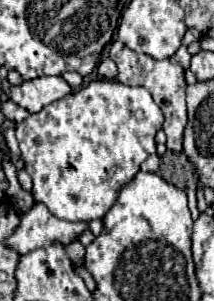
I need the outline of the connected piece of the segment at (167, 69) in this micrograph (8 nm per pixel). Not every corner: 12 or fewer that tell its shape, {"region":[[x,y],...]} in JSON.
{"region":[[118,38],[108,54],[122,84],[144,86],[164,112],[166,148],[182,152],[184,68]]}

